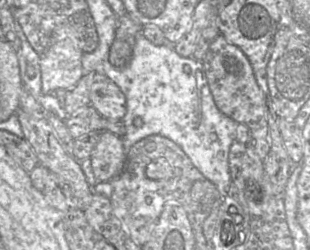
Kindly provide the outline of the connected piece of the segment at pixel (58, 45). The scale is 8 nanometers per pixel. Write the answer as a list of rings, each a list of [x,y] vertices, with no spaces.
[[[71,26],[54,30],[48,49],[40,55],[42,93],[72,89],[83,77],[79,32]]]

